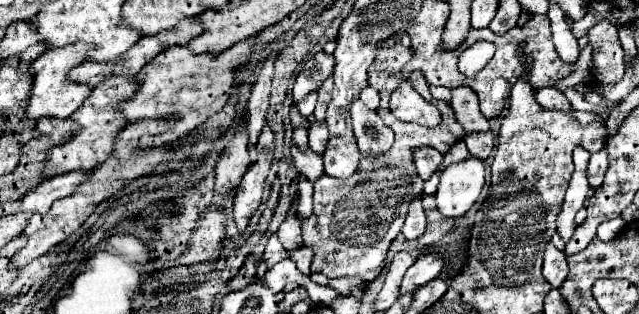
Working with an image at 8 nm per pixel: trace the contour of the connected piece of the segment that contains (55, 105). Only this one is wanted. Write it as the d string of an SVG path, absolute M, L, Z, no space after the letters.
M66 45L60 49L46 49L38 59L30 63L30 75L32 75L32 95L26 105L26 117L28 119L40 119L40 117L52 117L52 119L66 119L78 105L82 105L86 93L90 93L92 87L78 85L66 79L68 69L80 65L86 61L86 45Z

